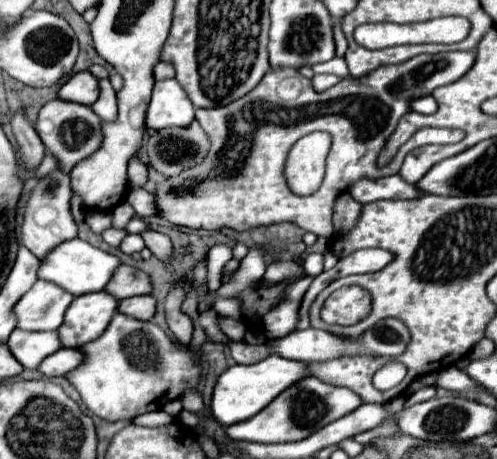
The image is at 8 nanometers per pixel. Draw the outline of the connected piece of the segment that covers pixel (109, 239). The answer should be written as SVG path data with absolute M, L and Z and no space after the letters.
M107 228L107 230L105 230L105 232L101 234L101 236L103 236L103 240L105 240L107 244L111 244L111 246L115 246L115 248L117 248L117 246L119 246L119 244L123 242L123 238L127 236L127 232L125 232L125 230L115 230L115 228Z

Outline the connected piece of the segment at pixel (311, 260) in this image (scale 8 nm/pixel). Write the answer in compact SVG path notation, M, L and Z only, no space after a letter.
M313 254L313 256L307 256L307 260L303 262L303 268L309 276L317 276L323 272L323 254Z

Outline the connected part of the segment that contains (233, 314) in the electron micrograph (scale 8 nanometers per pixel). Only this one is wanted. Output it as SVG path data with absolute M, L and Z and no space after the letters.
M217 298L213 304L213 308L220 315L228 316L238 321L242 320L240 303L237 299Z

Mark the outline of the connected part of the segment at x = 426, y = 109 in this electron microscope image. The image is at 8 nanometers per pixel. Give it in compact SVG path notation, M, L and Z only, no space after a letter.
M423 96L423 98L419 98L419 100L413 100L413 102L409 104L409 110L419 112L419 114L431 114L431 112L437 110L437 102L435 102L431 96Z

